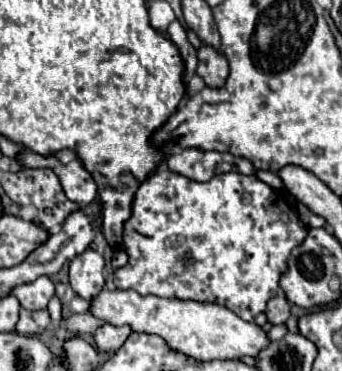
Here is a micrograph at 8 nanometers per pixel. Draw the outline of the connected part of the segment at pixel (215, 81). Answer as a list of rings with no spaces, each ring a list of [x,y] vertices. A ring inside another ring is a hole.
[[[202,45],[198,51],[198,69],[196,73],[204,79],[204,83],[212,89],[218,89],[226,83],[228,77],[228,65],[226,65],[226,57],[222,53],[218,53],[216,49]]]

